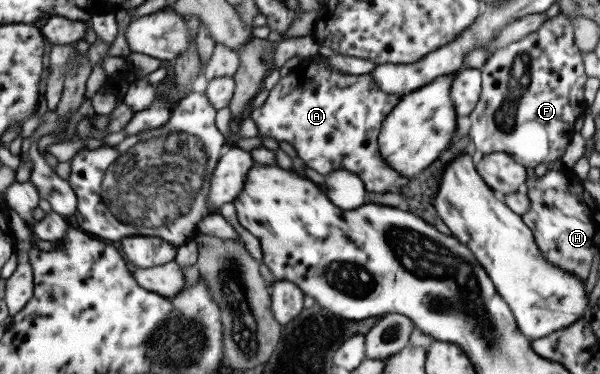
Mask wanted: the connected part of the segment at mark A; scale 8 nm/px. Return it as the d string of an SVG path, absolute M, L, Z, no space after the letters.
M316 53L307 59L300 59L296 67L290 69L290 73L279 77L275 86L269 90L264 103L248 111L258 131L258 137L289 143L303 163L322 176L339 169L351 171L363 181L367 194L387 193L390 187L396 187L400 175L382 159L376 139L381 123L401 95L385 94L373 84L369 73L351 75L334 71L323 62L323 58Z

